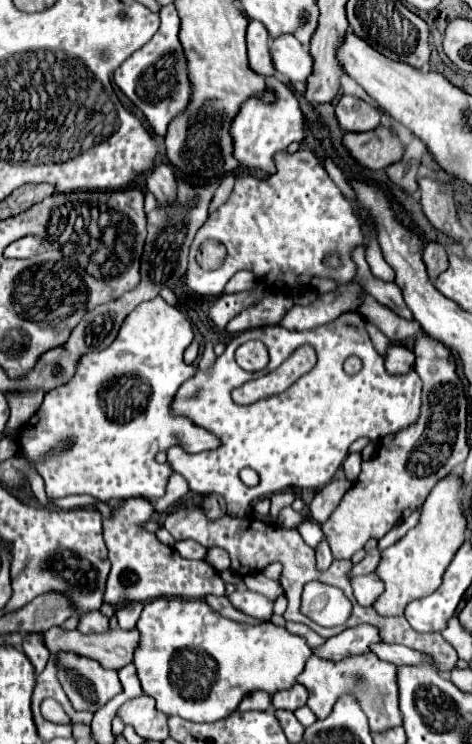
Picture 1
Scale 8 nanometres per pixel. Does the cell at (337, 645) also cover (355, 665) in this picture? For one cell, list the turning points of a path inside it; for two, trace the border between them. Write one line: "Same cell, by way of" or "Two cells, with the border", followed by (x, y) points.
Two cells, with the border (312, 655), (318, 656), (319, 658), (324, 658), (325, 660), (341, 661), (345, 658), (348, 658), (349, 656), (361, 655), (370, 651)

